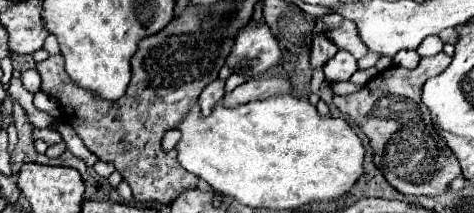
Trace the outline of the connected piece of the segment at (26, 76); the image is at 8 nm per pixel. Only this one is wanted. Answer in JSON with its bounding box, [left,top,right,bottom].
[20,70,41,94]

